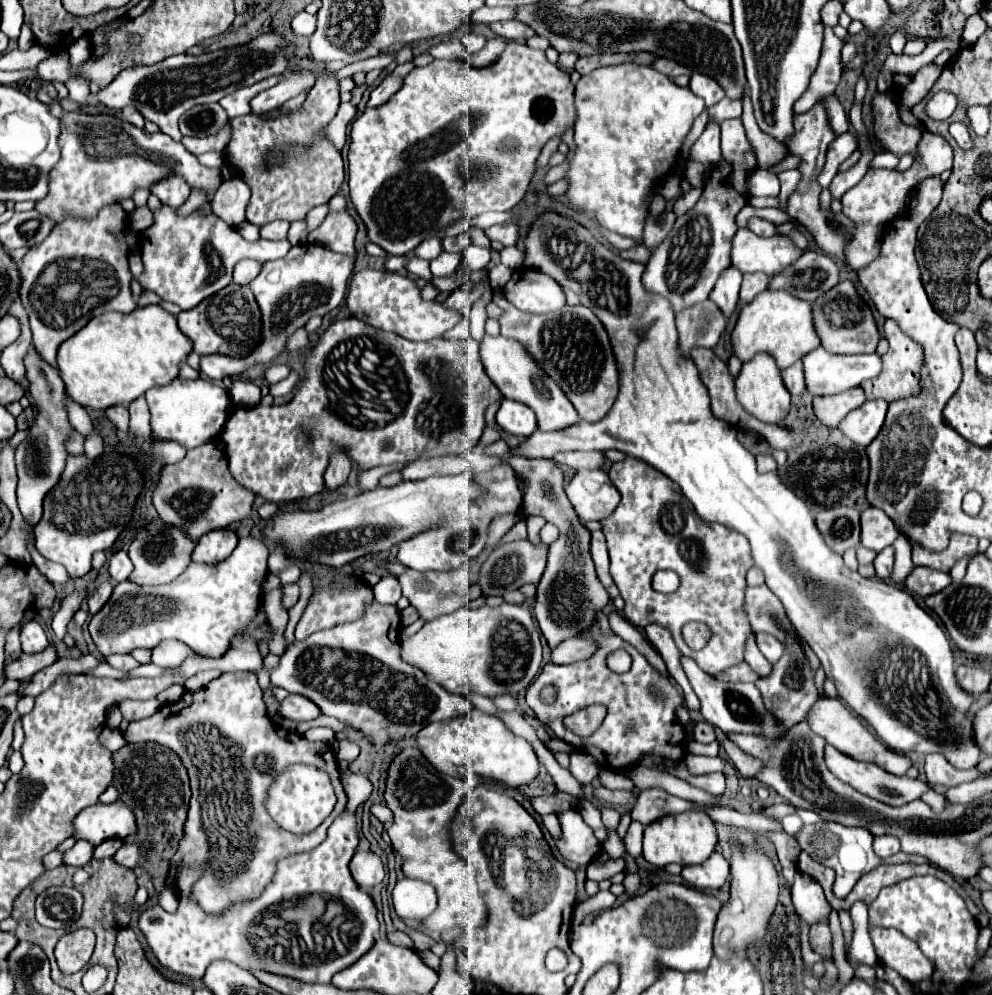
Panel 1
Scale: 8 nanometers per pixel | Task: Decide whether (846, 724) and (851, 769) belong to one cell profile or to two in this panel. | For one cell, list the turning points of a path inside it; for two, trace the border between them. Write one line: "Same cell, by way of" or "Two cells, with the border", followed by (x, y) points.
Two cells, with the border (826, 745), (834, 746), (843, 754), (847, 754), (847, 756), (851, 756), (855, 760), (876, 764), (891, 774), (906, 776)

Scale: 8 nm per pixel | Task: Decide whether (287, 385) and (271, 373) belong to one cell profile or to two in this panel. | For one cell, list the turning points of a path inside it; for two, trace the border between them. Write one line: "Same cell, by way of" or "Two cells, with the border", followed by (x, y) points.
Two cells, with the border (269, 386), (277, 384), (278, 382), (286, 379), (292, 372), (292, 370)

